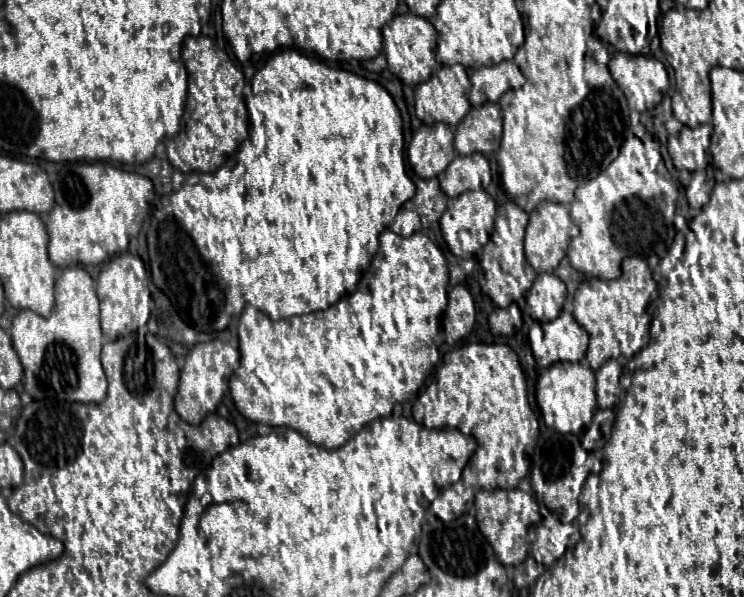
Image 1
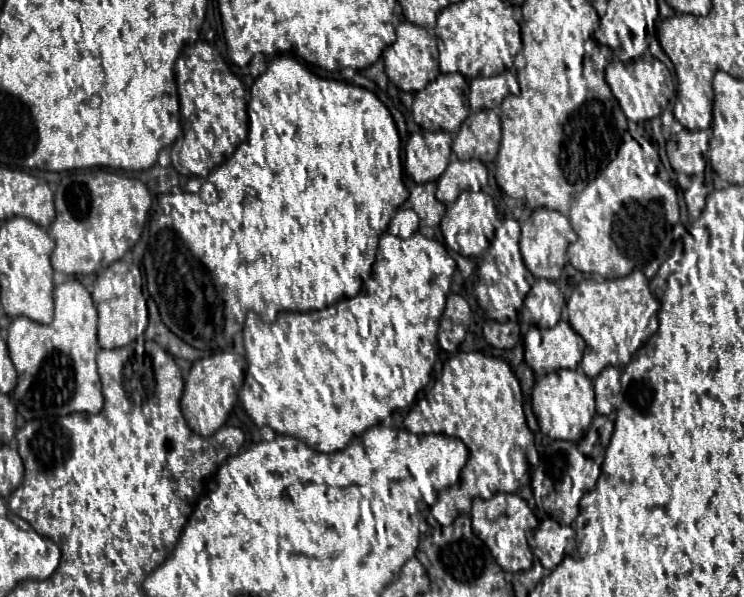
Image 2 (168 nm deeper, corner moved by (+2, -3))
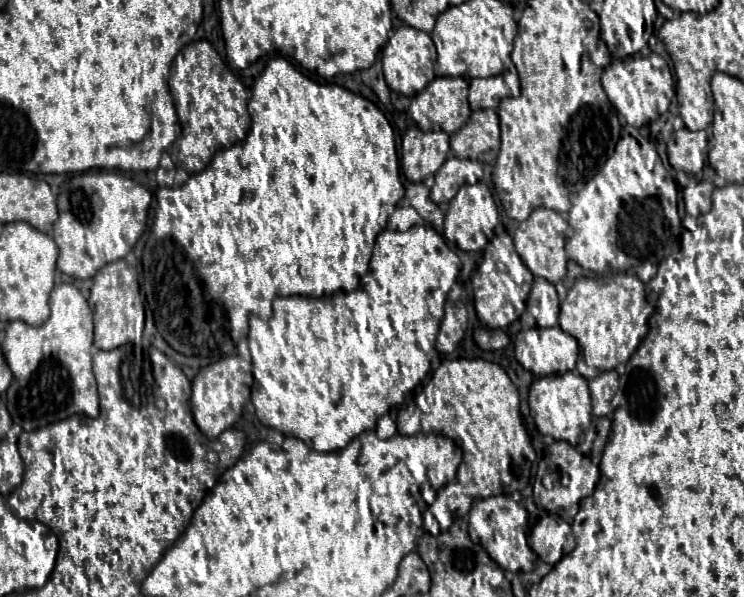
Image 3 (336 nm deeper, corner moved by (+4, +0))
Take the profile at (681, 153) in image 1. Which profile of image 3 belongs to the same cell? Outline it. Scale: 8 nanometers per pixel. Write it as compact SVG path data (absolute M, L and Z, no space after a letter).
M676 130L668 140L668 160L672 168L686 174L698 174L704 167L707 145L708 135L705 130Z

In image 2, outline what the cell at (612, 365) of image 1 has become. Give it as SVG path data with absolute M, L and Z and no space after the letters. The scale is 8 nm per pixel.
M606 367L594 379L596 412L600 415L610 415L612 411L612 397L620 393L620 371L616 367Z

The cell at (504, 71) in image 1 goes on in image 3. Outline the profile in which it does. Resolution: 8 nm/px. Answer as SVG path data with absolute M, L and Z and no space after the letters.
M507 71L490 78L470 80L468 102L472 111L480 108L498 108L500 100L521 94L517 73Z

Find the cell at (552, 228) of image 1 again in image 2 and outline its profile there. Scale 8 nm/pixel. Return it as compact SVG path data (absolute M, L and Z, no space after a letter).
M536 209L526 221L521 222L520 253L524 265L530 269L534 277L544 277L550 281L556 281L562 273L562 267L566 263L566 247L568 239L564 233L570 231L570 221L566 215L552 211L552 209Z

